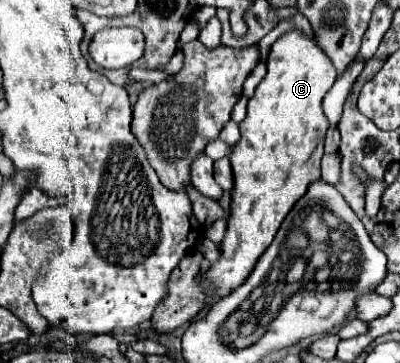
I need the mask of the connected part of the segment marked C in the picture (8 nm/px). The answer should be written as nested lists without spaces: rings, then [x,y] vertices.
[[[293,29],[281,35],[271,45],[271,53],[267,59],[267,75],[257,85],[253,97],[247,103],[247,115],[239,123],[241,141],[231,151],[231,167],[235,175],[235,189],[231,197],[233,217],[229,217],[229,227],[221,243],[221,259],[213,263],[209,273],[201,279],[205,291],[209,293],[207,303],[211,301],[213,293],[227,297],[233,289],[237,289],[237,285],[241,285],[241,281],[245,281],[245,277],[257,263],[257,257],[271,245],[285,215],[307,193],[309,185],[319,179],[323,139],[329,127],[329,121],[321,109],[321,101],[325,93],[333,87],[335,79],[337,71],[333,69],[331,59],[323,53],[315,37],[307,37],[299,29]]]

